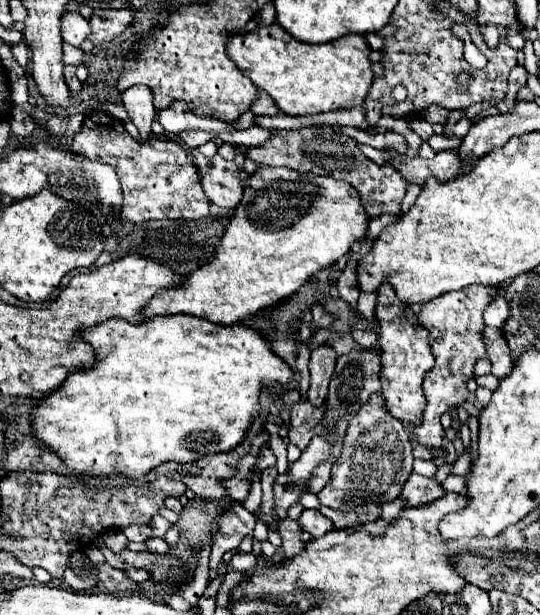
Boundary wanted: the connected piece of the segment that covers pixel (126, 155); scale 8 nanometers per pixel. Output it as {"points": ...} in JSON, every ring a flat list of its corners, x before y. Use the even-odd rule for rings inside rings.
{"points":[[93,110,85,116,81,130,73,138,73,152,83,154,87,160,109,164,117,170,125,196,121,216,129,222,161,218,199,220,209,216,209,200,199,184,197,168,193,166,189,152,177,142,151,140,147,144,139,144,125,130,121,120]]}

